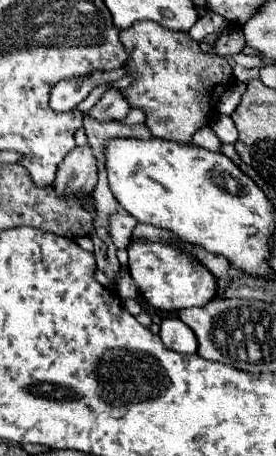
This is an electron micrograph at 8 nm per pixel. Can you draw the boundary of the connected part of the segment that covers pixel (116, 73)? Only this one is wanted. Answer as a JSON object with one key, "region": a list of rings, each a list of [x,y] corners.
{"region":[[[120,68],[113,71],[93,71],[87,77],[61,81],[59,85],[55,85],[55,89],[49,97],[49,105],[53,111],[59,111],[59,113],[73,111],[81,101],[85,101],[85,97],[91,93],[93,87],[97,87],[101,83],[116,81],[127,74],[125,68]]]}

